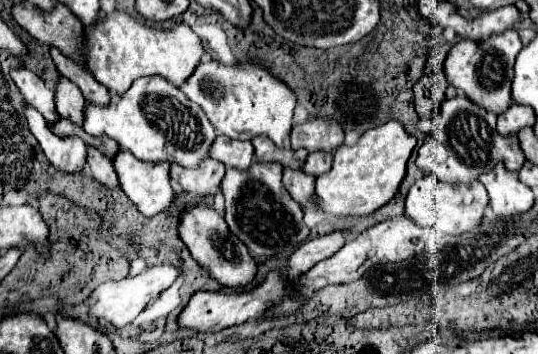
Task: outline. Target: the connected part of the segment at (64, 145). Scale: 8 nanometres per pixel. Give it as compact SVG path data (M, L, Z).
M24 104L24 114L30 126L30 132L40 142L46 158L62 172L66 174L78 174L86 160L86 144L78 136L56 136L48 126L44 116L32 108L30 104Z

